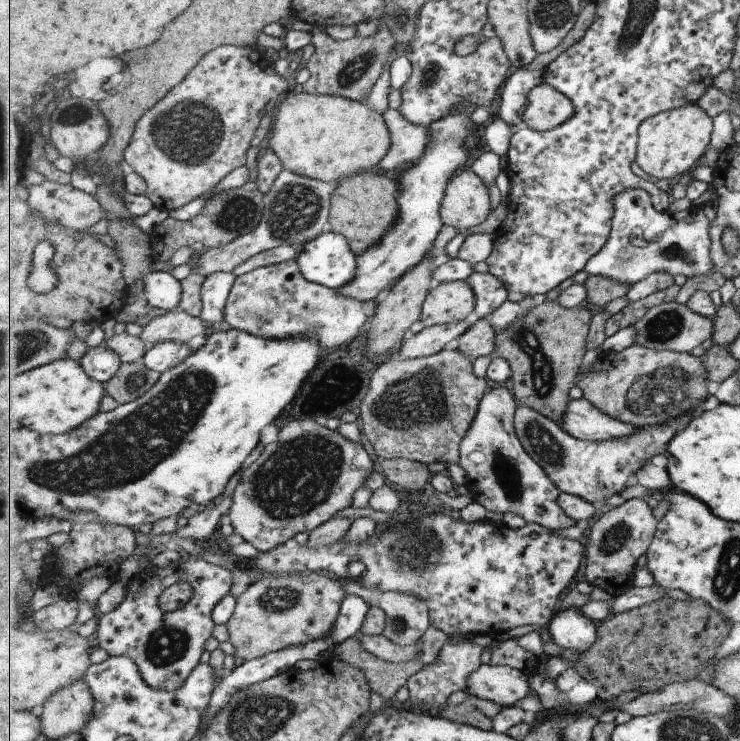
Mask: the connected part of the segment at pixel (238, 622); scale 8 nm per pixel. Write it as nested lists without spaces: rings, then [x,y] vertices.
[[[305,570],[292,575],[268,575],[251,584],[238,598],[235,612],[227,624],[229,642],[235,650],[233,656],[245,664],[288,646],[328,635],[348,595],[343,581],[350,582],[342,578],[333,580],[323,572]]]

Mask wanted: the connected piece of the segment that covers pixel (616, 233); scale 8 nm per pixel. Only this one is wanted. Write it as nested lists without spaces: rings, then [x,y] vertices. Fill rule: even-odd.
[[[628,188],[613,197],[612,203],[615,207],[612,220],[612,231],[609,242],[590,261],[585,271],[591,275],[603,275],[614,281],[631,283],[632,286],[649,276],[652,272],[667,271],[672,275],[682,274],[686,278],[691,278],[695,274],[705,274],[714,272],[712,270],[712,258],[710,257],[712,238],[710,235],[709,218],[705,216],[705,210],[701,206],[695,206],[689,211],[679,211],[678,213],[659,212],[652,202],[652,196],[645,190],[638,188]]]

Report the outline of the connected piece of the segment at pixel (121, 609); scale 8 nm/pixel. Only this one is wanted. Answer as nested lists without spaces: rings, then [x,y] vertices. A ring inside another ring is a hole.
[[[182,558],[166,566],[150,565],[125,584],[122,601],[108,613],[97,616],[97,646],[111,657],[132,658],[148,687],[173,692],[181,689],[198,668],[205,654],[205,643],[215,630],[215,607],[233,586],[231,569]],[[179,581],[192,585],[191,600],[182,607],[164,611],[160,597]]]

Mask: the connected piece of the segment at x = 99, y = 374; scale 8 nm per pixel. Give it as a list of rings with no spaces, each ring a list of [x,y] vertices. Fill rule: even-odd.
[[[102,344],[91,347],[80,362],[91,378],[103,384],[119,372],[123,363],[121,357],[113,349],[104,347]]]

